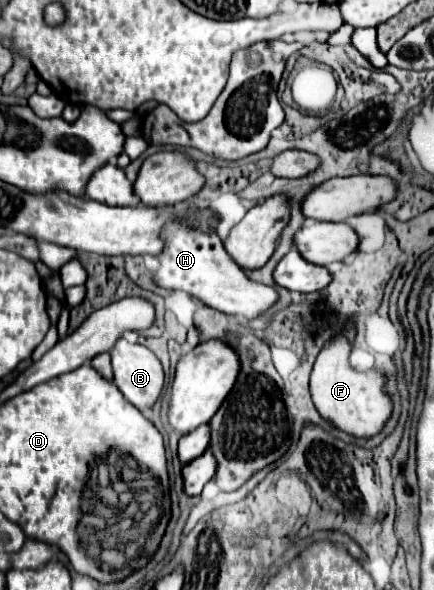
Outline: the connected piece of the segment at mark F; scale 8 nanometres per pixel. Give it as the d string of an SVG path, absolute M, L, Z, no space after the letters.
M347 326L347 330L337 336L321 354L317 356L317 362L313 366L311 374L311 396L313 404L321 412L323 418L331 420L335 426L343 428L345 432L357 436L357 438L369 438L375 432L379 432L385 424L385 420L391 416L391 400L385 394L385 378L377 370L369 370L365 374L355 372L349 368L349 352L353 344L353 328Z

